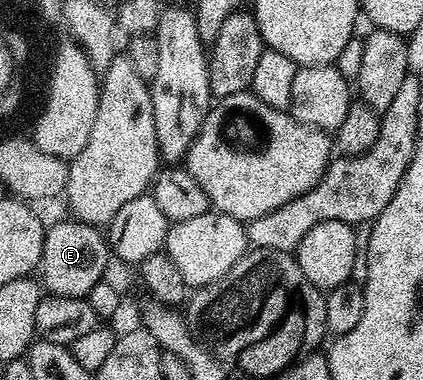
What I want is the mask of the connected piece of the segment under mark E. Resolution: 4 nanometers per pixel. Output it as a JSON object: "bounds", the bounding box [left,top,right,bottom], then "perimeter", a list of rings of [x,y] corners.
{"bounds":[41,217,109,297],"perimeter":[[[66,217],[46,228],[43,236],[43,262],[41,283],[50,294],[61,297],[87,297],[98,282],[103,281],[109,258],[109,244],[98,226],[80,223],[78,219]]]}

